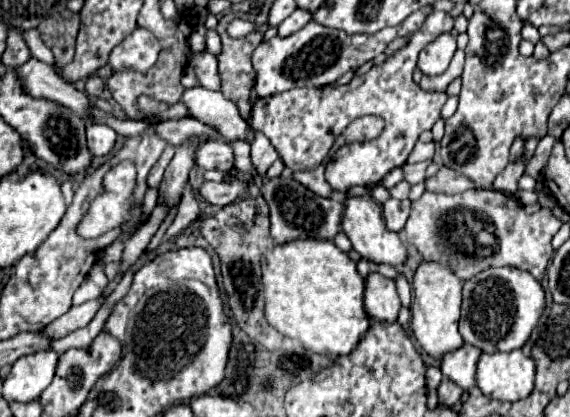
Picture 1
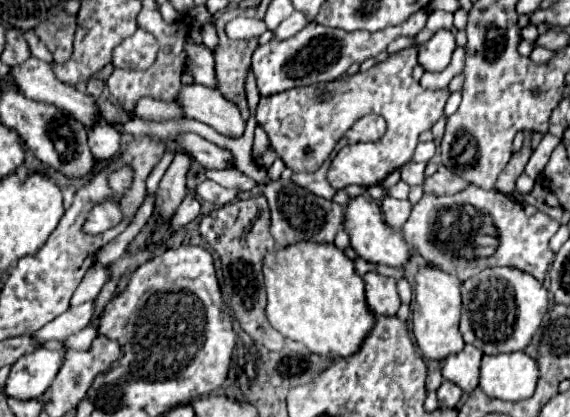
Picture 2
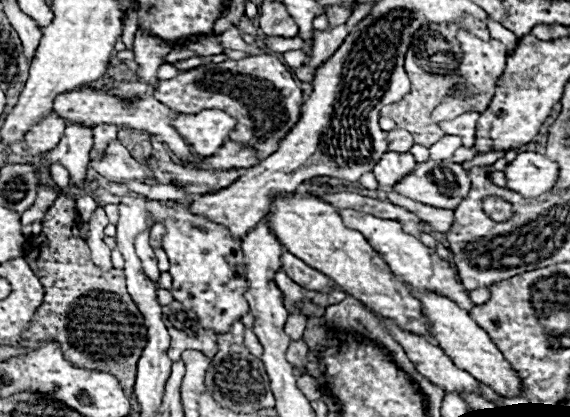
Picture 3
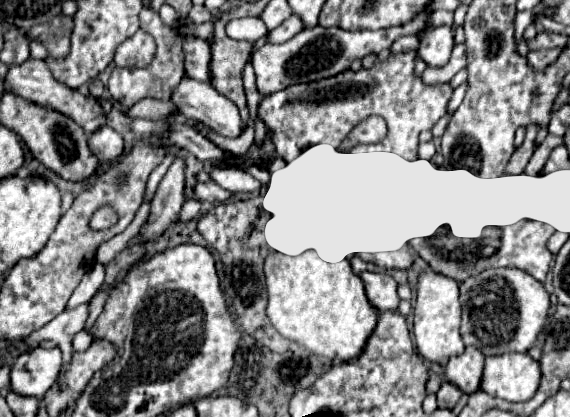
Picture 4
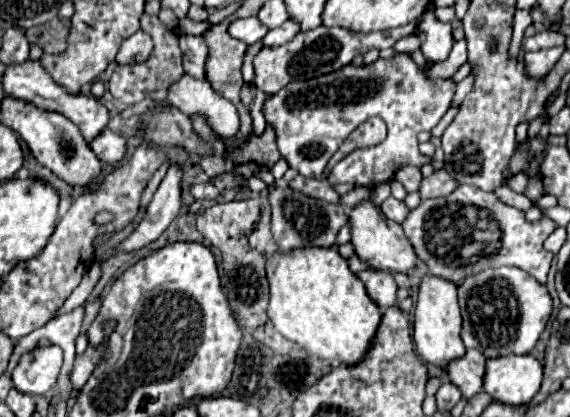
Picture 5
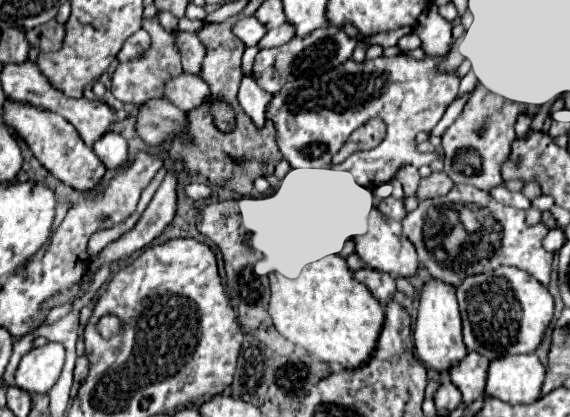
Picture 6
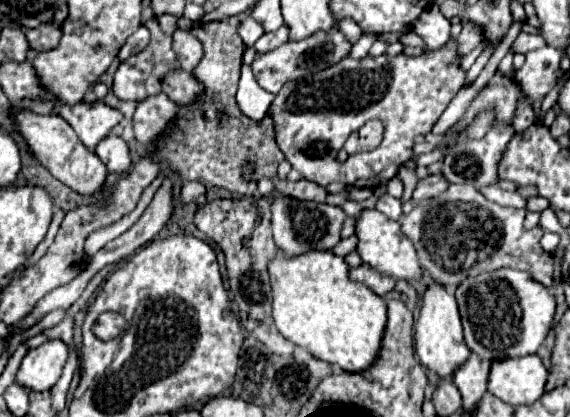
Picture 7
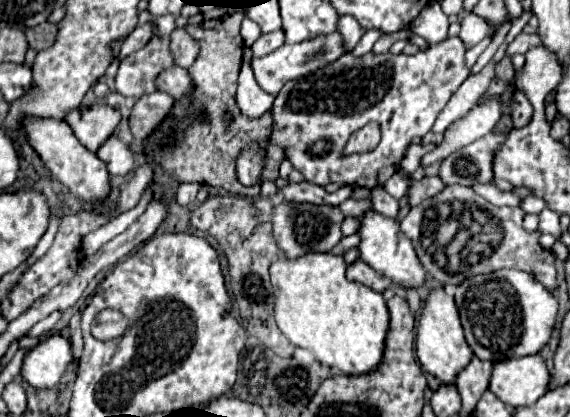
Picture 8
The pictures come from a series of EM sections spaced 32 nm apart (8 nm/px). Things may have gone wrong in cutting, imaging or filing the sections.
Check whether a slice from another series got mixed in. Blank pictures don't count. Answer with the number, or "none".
3

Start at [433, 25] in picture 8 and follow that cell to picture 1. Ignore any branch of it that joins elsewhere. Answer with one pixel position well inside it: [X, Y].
[436, 58]

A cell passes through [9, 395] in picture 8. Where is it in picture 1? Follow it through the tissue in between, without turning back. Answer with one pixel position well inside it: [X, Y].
[28, 415]

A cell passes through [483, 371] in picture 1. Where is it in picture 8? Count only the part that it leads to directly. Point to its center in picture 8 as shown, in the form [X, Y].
[519, 382]

